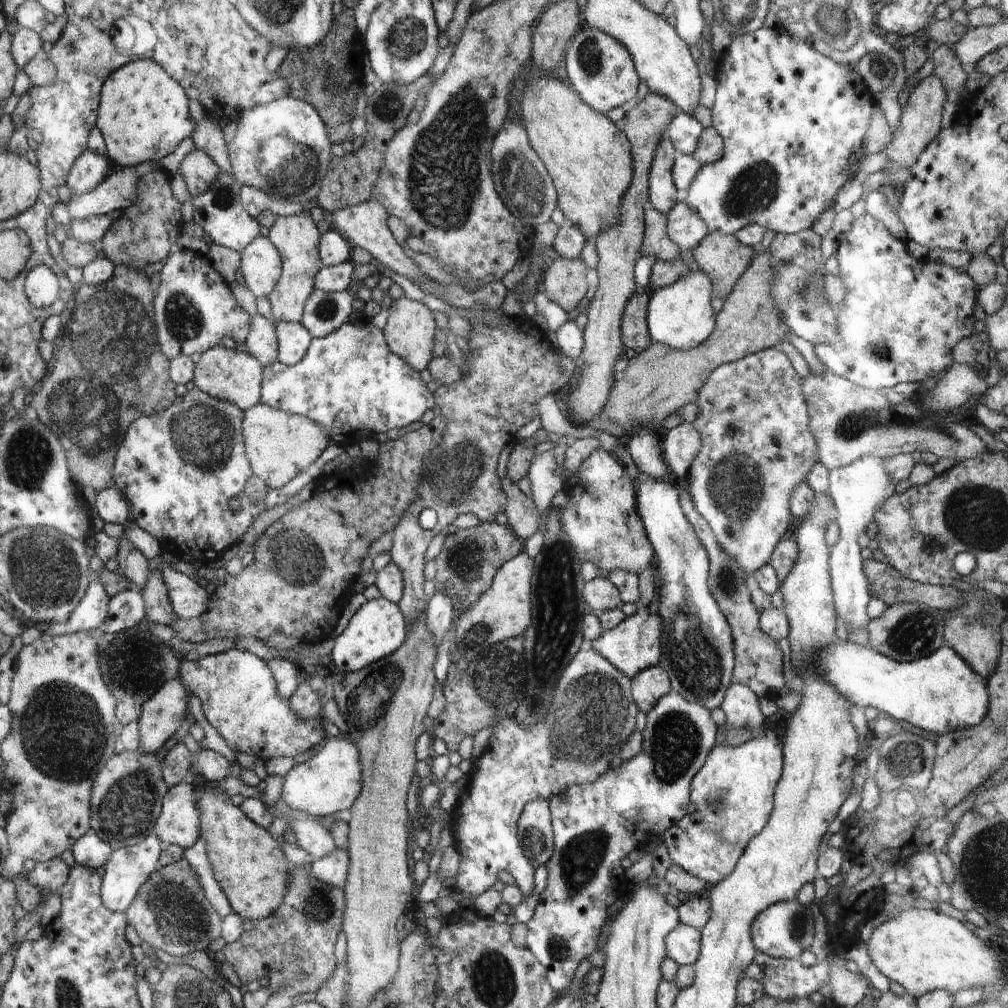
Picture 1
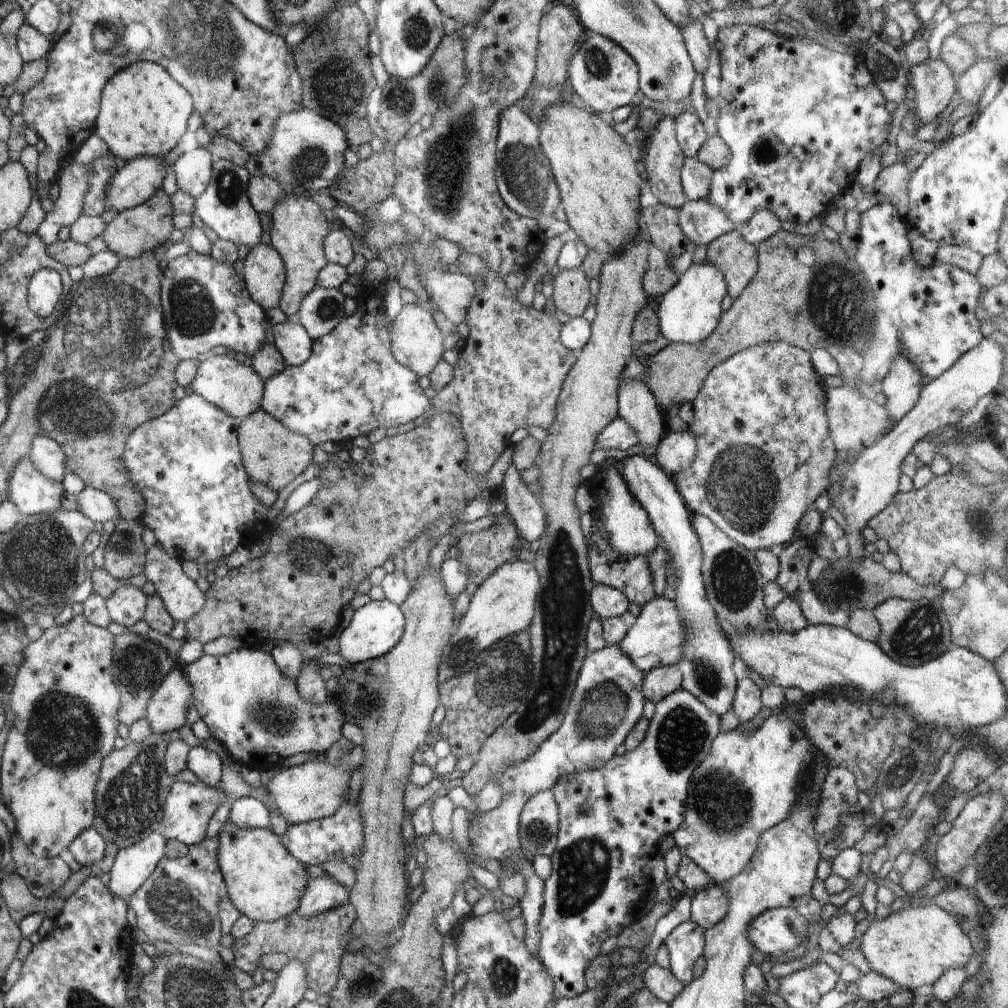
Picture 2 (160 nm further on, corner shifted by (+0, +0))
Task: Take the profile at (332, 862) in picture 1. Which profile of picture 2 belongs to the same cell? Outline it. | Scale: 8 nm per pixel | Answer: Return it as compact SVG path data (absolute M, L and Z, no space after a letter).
M330 876L310 878L307 892L302 898L297 913L303 915L305 919L311 919L348 902L349 890L342 886L342 883Z

